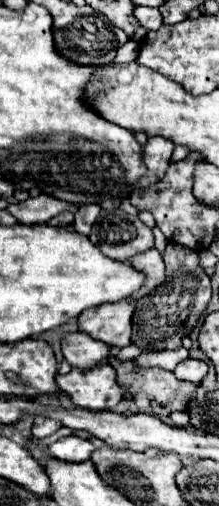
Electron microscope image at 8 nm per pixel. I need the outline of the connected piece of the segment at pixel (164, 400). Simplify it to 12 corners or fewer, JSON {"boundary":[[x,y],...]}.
{"boundary":[[136,360],[112,366],[130,394],[144,390],[156,416],[186,410],[196,384]]}

